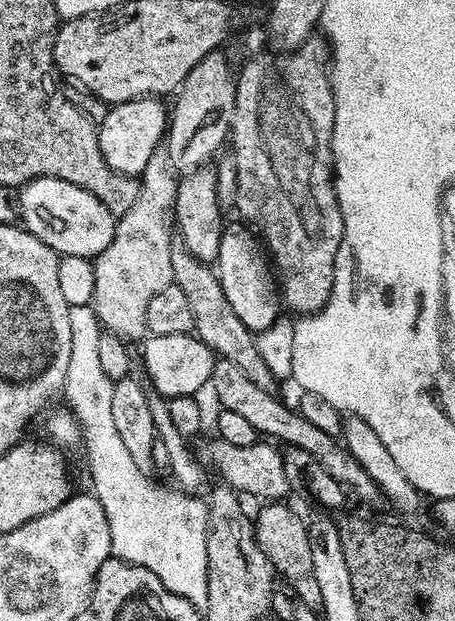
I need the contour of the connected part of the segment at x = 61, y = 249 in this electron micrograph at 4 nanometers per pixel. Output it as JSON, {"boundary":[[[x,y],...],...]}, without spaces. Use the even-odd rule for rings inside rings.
{"boundary":[[[45,176],[21,185],[18,194],[18,200],[16,196],[16,210],[18,218],[19,216],[21,218],[19,221],[23,228],[61,257],[82,257],[93,260],[112,242],[117,219],[95,195],[89,194],[82,187],[78,187],[72,182],[65,182],[64,179]]]}

